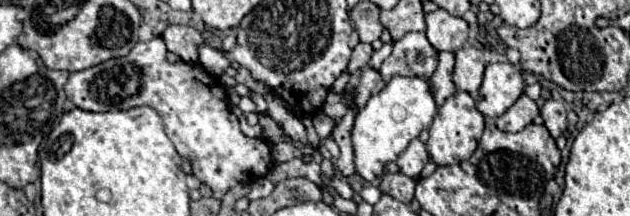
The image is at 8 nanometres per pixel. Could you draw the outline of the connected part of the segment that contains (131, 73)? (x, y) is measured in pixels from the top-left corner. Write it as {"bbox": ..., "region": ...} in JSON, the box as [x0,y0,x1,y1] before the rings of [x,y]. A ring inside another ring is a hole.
{"bbox":[64,37,272,199],"region":[[[154,37],[152,41],[146,43],[136,43],[136,47],[120,59],[108,59],[90,69],[70,73],[70,79],[64,87],[66,95],[76,107],[86,111],[122,111],[142,105],[156,109],[164,121],[166,135],[174,143],[178,155],[192,163],[194,177],[214,191],[214,199],[222,199],[226,191],[238,183],[252,183],[260,177],[266,177],[272,169],[272,147],[268,141],[258,137],[250,139],[240,131],[238,119],[232,117],[232,107],[228,101],[226,87],[216,77],[208,75],[198,63],[196,65],[184,61],[170,63],[166,59],[166,53],[168,51],[160,37]]]}

